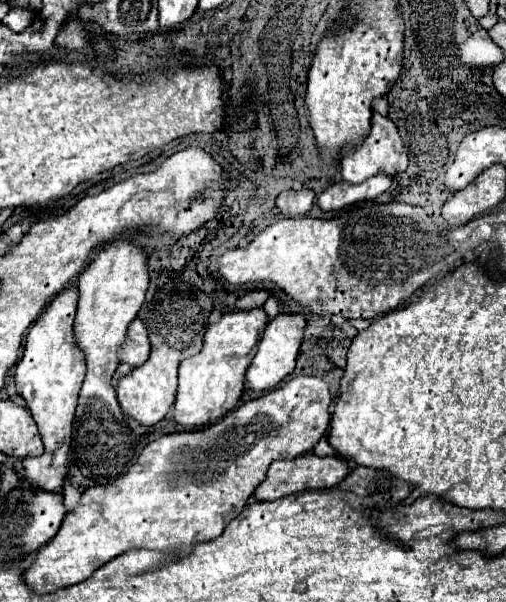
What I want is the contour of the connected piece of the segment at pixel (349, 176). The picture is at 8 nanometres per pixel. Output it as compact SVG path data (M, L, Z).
M373 112L371 132L367 134L365 142L357 144L357 146L347 146L343 150L339 168L341 168L341 176L343 176L345 182L359 184L359 182L363 182L369 176L379 174L379 172L395 176L397 172L403 172L407 168L407 164L409 164L409 156L407 156L407 150L403 146L403 140L401 140L399 132L397 132L397 126L387 116L381 116L379 112Z

